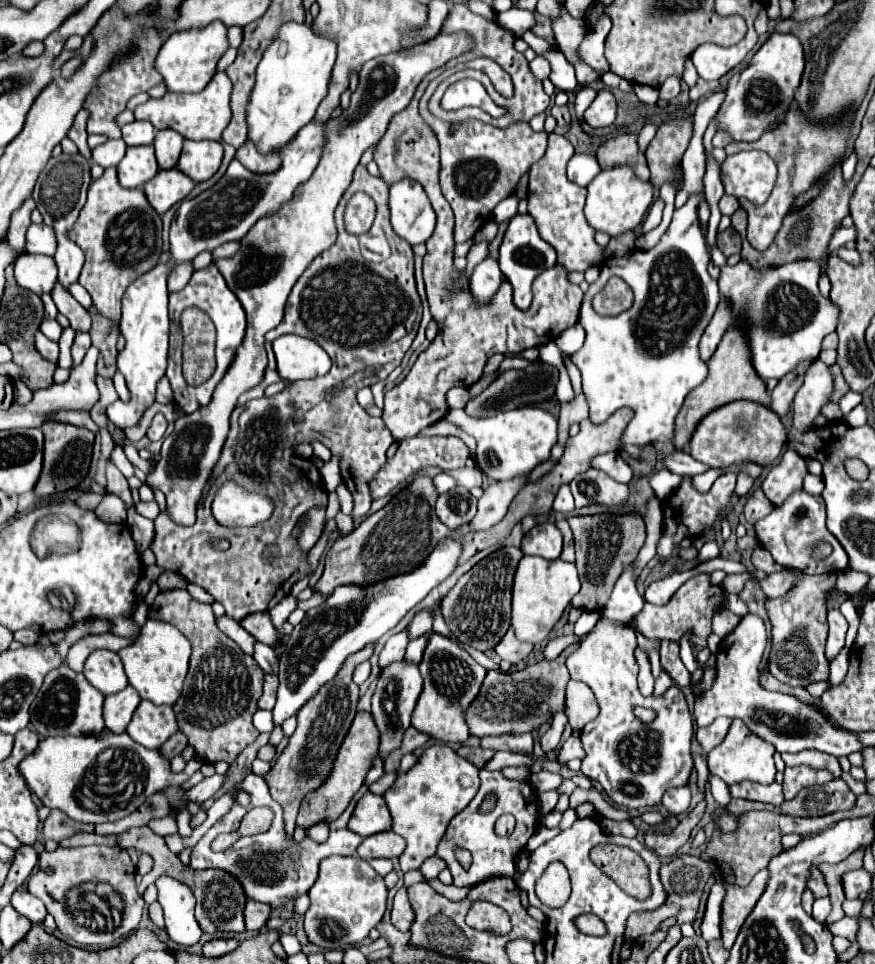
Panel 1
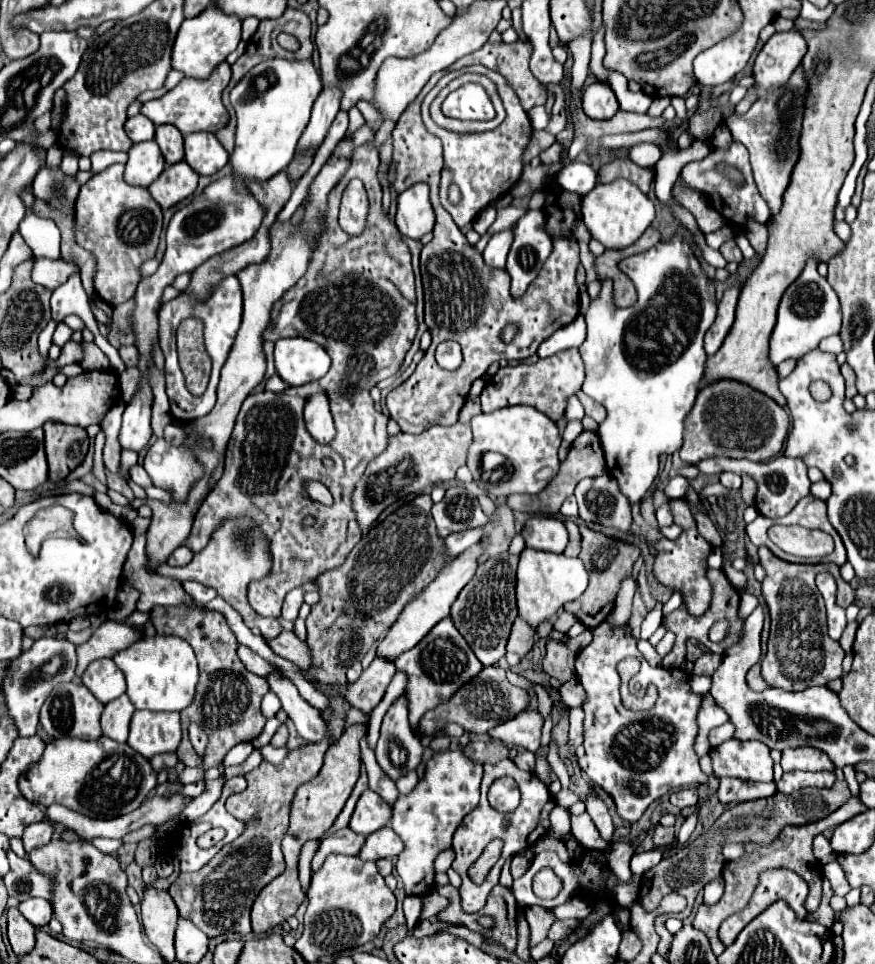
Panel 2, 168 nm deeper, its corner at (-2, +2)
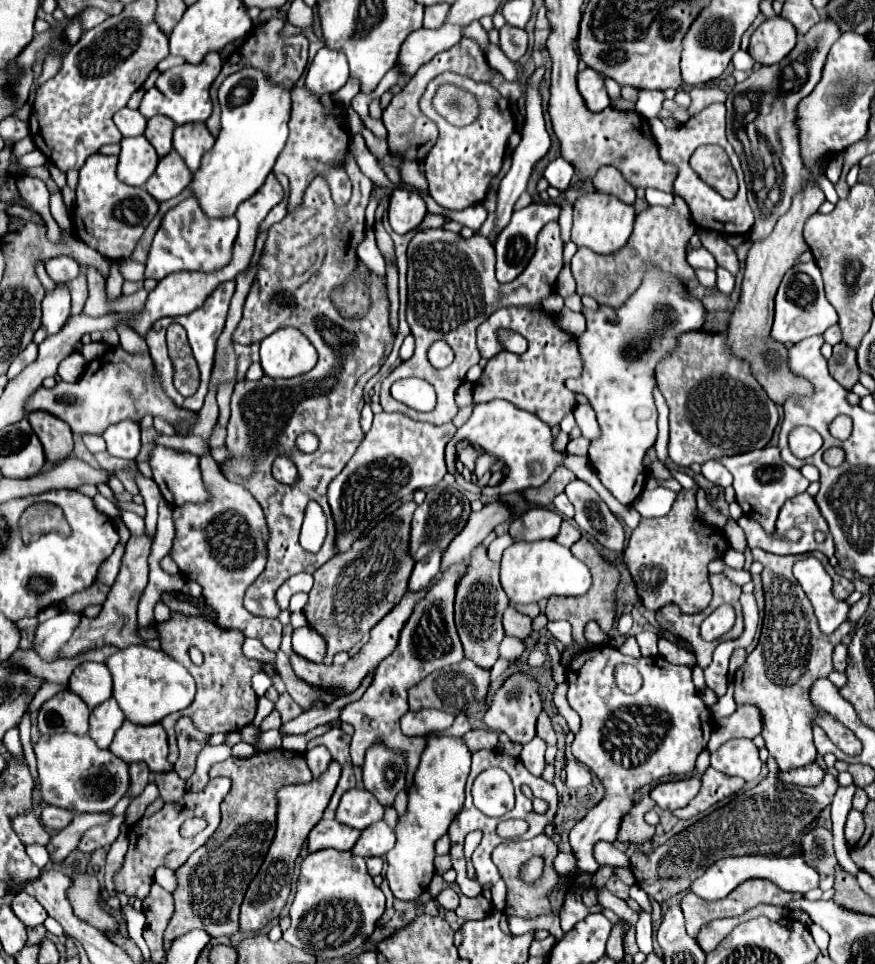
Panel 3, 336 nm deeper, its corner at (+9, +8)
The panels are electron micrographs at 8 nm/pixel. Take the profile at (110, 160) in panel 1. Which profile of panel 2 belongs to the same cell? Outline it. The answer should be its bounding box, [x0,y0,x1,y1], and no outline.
[91,151,127,173]

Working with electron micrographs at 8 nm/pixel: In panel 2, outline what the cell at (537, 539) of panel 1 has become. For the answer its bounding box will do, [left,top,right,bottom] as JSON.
[521,517,567,553]

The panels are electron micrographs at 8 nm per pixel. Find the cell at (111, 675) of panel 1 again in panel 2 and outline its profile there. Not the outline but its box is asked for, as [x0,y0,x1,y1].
[83,659,125,705]

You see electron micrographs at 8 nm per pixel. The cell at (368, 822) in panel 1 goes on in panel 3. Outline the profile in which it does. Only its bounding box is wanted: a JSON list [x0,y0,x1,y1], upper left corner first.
[336,789,384,829]

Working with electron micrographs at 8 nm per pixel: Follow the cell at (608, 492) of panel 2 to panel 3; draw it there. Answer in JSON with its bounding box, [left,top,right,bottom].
[564,479,624,553]

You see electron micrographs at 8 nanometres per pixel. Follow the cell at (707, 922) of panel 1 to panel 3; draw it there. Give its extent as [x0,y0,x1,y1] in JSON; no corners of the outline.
[692,857,820,901]

